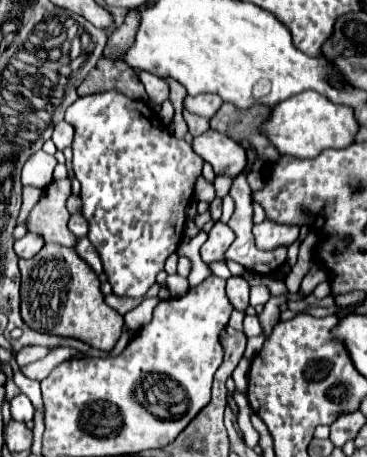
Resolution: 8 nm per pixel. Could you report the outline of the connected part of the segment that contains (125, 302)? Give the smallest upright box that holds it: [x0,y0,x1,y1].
[105,295,144,315]

